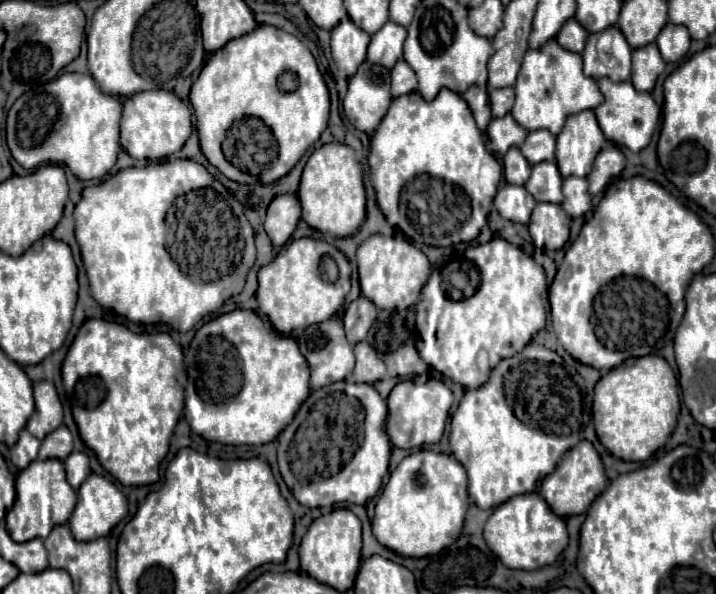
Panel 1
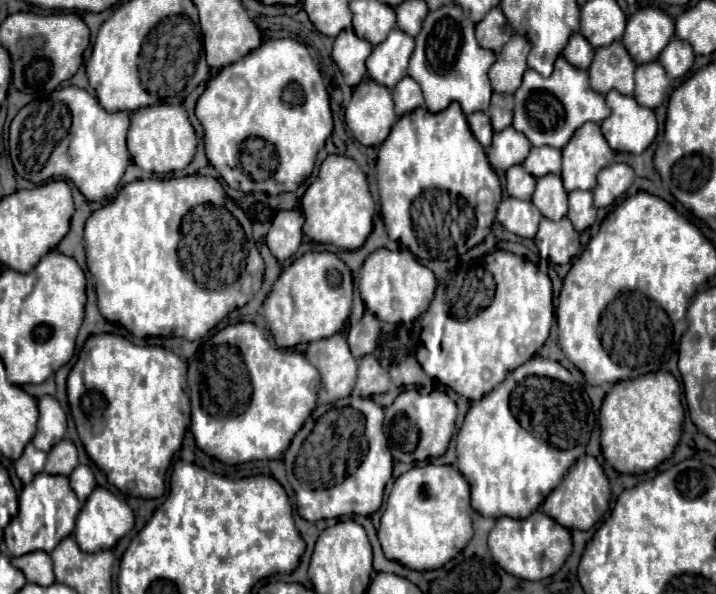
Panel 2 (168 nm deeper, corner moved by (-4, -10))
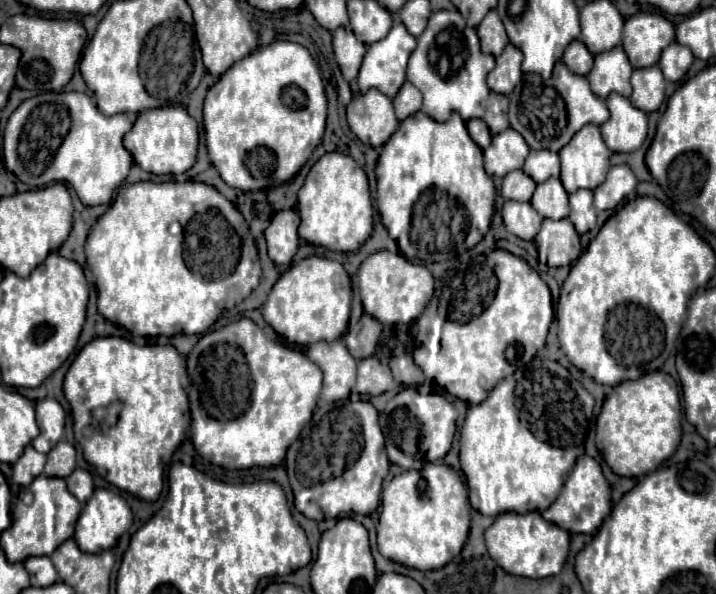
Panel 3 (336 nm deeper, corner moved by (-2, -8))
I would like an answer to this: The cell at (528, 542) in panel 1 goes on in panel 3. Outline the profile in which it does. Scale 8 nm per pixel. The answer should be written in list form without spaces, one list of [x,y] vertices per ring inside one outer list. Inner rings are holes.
[[[540,512],[500,514],[486,530],[484,538],[486,548],[498,566],[510,574],[526,578],[546,578],[558,574],[570,548],[570,534],[566,530],[560,530],[560,526],[544,520]]]

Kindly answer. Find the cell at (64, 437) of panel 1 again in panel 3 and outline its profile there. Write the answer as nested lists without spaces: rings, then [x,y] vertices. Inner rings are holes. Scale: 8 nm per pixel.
[[[58,442],[50,452],[48,452],[48,462],[46,462],[46,476],[56,476],[56,478],[66,478],[72,474],[76,468],[76,450],[68,442]]]

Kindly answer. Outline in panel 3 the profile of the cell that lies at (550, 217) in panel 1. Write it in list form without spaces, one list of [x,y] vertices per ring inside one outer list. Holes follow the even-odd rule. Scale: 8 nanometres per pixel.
[[[564,218],[564,220],[544,220],[542,228],[536,236],[536,242],[537,238],[554,238],[552,244],[550,244],[550,250],[544,246],[543,242],[538,246],[541,266],[544,266],[544,264],[548,266],[570,266],[572,262],[576,262],[576,258],[582,252],[580,236],[576,234],[576,230],[574,230],[574,226],[568,218]]]

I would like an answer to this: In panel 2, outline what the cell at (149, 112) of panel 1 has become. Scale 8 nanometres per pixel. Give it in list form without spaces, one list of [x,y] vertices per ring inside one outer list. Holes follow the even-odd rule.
[[[154,104],[150,108],[138,108],[130,114],[128,152],[132,162],[144,172],[168,174],[184,170],[196,152],[196,132],[182,106]]]

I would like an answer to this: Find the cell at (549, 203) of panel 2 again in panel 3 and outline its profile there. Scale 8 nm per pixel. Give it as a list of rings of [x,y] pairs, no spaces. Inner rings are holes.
[[[558,178],[538,184],[530,202],[542,218],[566,218],[570,214],[568,192]]]

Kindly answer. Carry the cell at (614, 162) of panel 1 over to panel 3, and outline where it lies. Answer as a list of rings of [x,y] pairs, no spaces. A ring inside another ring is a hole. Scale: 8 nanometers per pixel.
[[[626,164],[612,166],[604,184],[600,184],[594,190],[594,206],[600,212],[618,208],[618,204],[622,204],[622,200],[626,200],[626,196],[630,192],[634,192],[636,184],[638,184],[638,180],[636,180],[634,172],[630,170],[630,166],[626,166]]]

